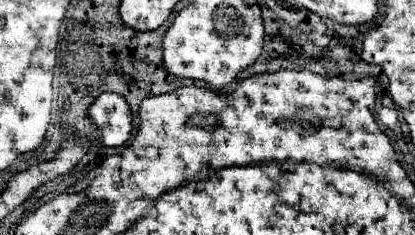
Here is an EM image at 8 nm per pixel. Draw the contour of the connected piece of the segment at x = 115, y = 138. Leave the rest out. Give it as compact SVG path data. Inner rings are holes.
M101 93L89 107L89 117L101 133L101 141L107 147L121 147L133 129L133 115L129 103L117 93Z

